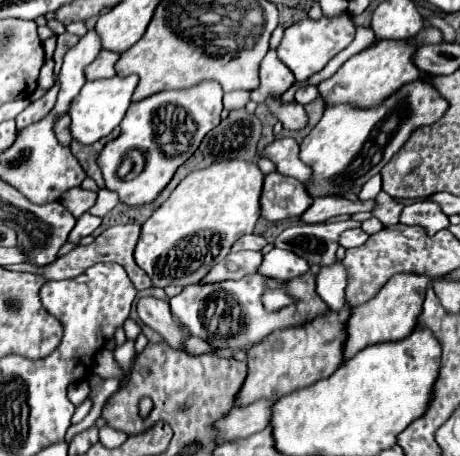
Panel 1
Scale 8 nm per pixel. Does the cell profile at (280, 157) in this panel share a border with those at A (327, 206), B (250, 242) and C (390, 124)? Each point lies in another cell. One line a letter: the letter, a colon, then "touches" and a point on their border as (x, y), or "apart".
A: apart
B: apart
C: touches (304, 163)

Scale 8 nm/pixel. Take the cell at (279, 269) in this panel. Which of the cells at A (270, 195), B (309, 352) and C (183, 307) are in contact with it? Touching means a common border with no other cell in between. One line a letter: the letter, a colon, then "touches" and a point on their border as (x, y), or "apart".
A: apart
B: apart
C: touches (296, 277)

